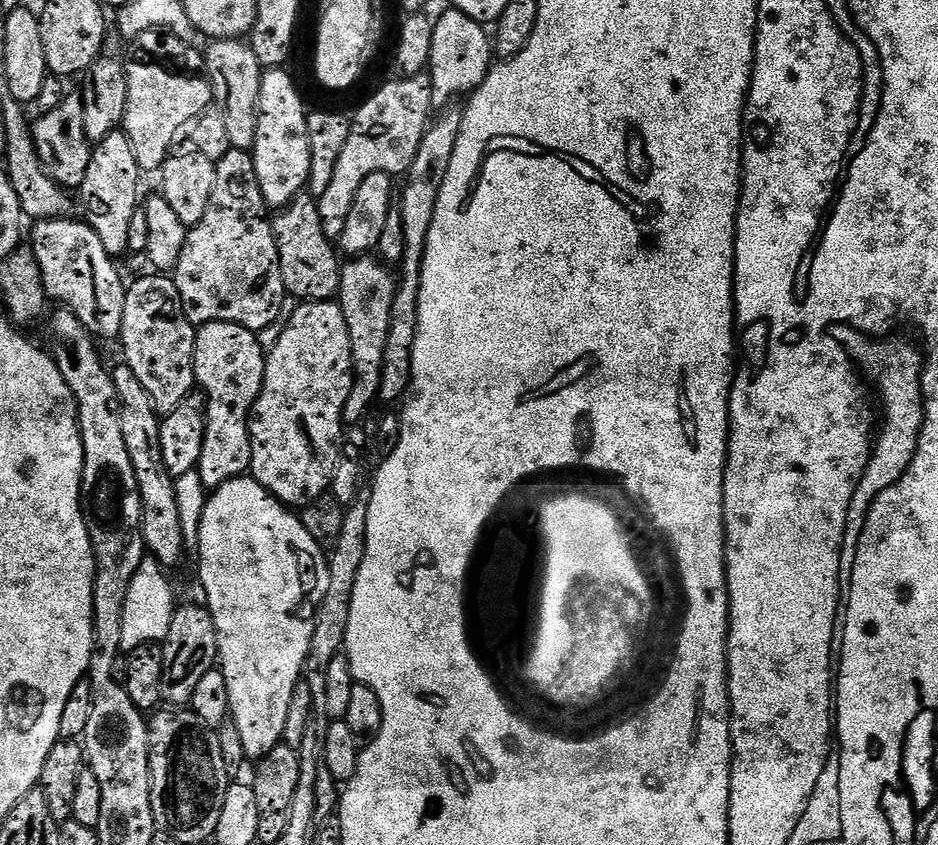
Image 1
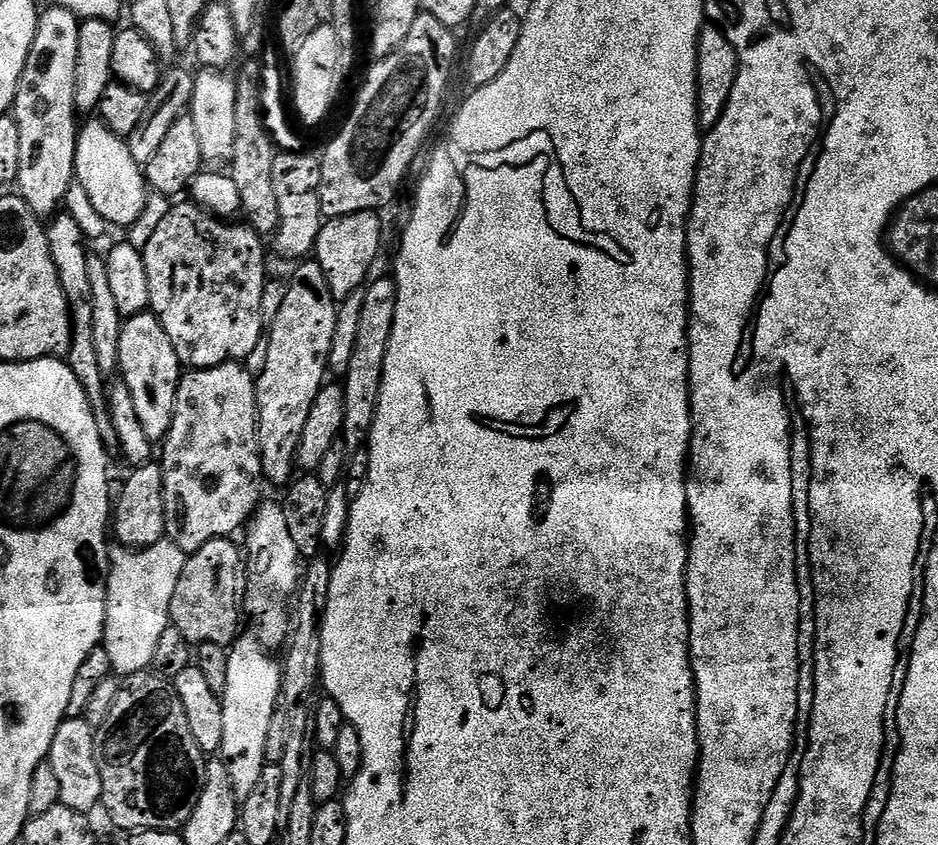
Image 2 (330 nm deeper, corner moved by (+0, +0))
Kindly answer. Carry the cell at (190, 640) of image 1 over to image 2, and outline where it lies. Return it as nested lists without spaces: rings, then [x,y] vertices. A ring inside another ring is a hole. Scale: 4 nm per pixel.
[[[232,538],[222,540],[211,540],[206,542],[197,552],[191,553],[185,559],[178,578],[178,586],[174,586],[174,598],[170,602],[171,627],[182,634],[189,644],[199,646],[199,644],[217,644],[223,650],[231,649],[241,635],[240,610],[242,611],[242,601],[246,596],[248,577],[245,573],[245,557],[242,555],[241,545]]]

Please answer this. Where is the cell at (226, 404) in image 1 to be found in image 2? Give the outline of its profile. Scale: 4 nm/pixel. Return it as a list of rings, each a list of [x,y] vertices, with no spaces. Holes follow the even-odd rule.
[[[243,363],[219,364],[213,368],[188,370],[180,377],[176,409],[164,448],[164,509],[166,536],[183,552],[197,552],[206,542],[235,537],[262,500],[260,484],[265,483],[256,423],[256,381]]]

